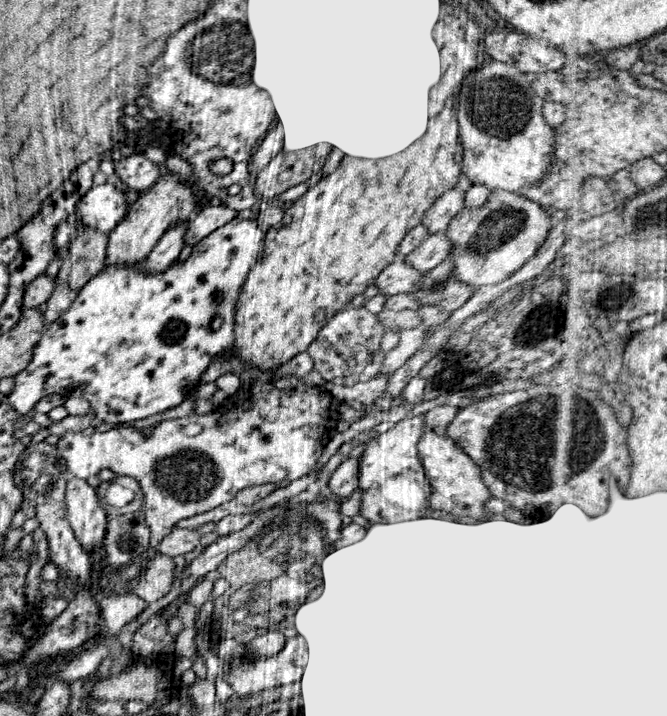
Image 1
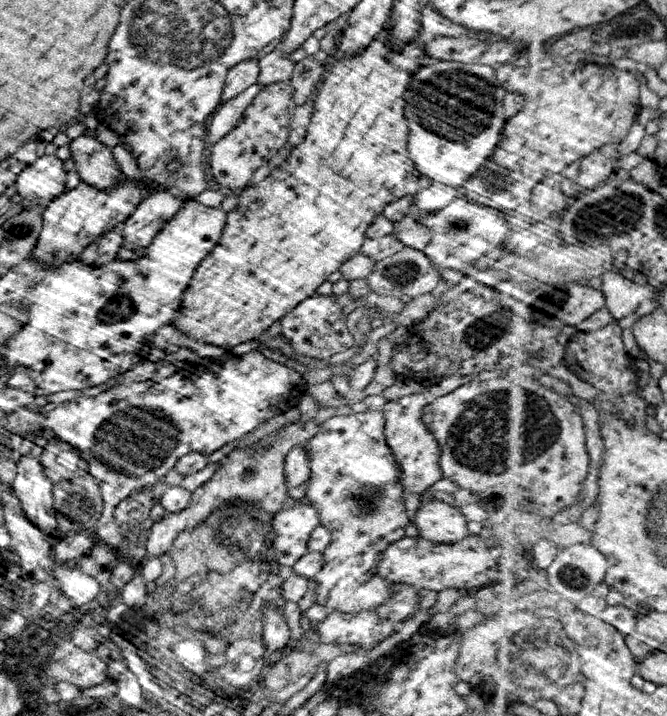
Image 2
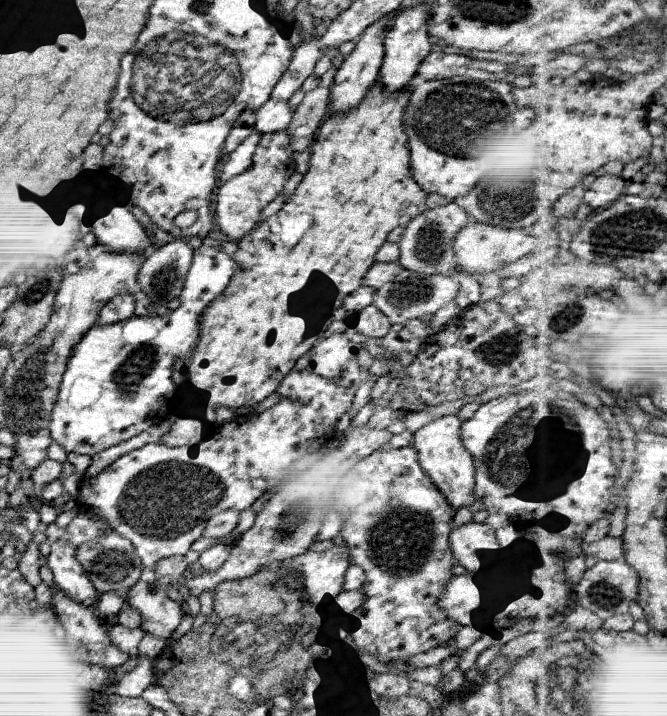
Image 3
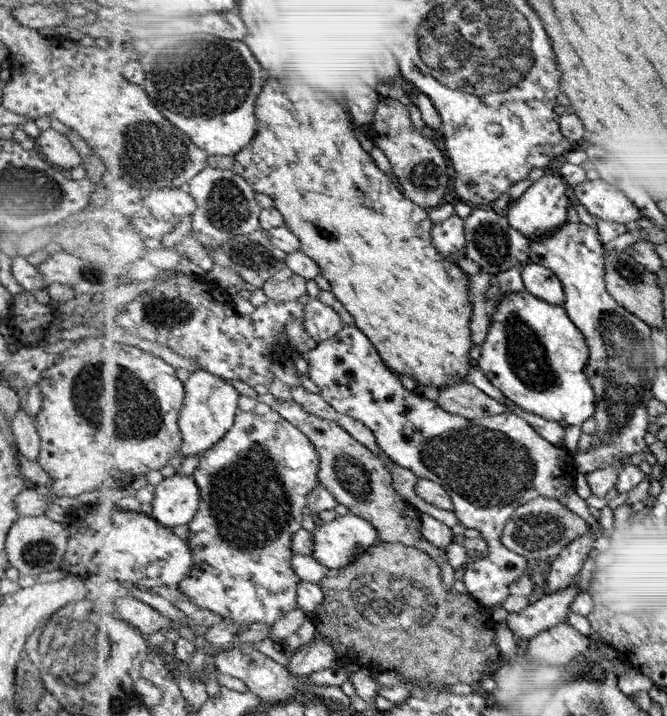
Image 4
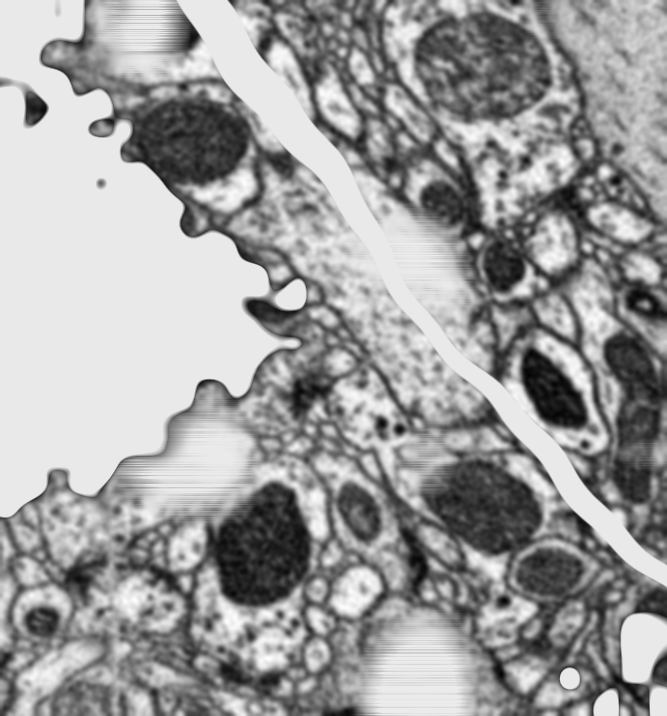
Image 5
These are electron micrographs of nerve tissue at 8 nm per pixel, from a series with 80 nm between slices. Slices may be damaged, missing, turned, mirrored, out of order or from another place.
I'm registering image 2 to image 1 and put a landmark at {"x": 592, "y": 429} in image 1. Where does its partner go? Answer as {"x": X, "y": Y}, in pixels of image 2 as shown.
{"x": 542, "y": 420}

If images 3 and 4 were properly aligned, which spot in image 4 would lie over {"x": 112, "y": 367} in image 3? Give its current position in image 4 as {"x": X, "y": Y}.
{"x": 540, "y": 334}

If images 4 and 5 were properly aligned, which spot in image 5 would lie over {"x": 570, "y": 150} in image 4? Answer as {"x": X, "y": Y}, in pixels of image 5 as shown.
{"x": 576, "y": 173}

